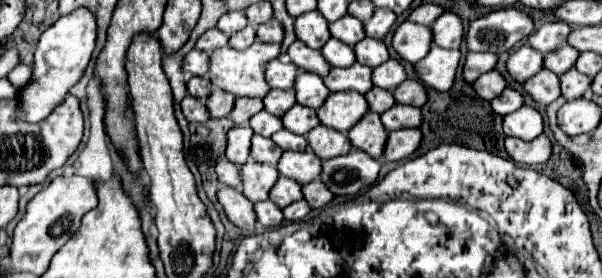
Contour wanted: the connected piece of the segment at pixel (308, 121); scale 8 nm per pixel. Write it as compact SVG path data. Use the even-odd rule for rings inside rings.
M295 104L293 108L289 108L285 114L283 114L283 128L293 132L293 134L307 134L311 128L319 126L319 118L315 114L315 110L311 108L305 108L301 104Z

